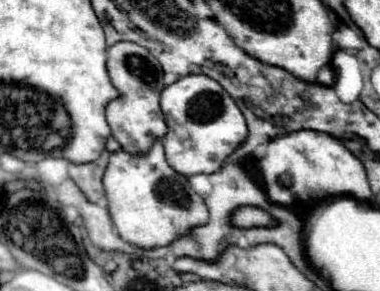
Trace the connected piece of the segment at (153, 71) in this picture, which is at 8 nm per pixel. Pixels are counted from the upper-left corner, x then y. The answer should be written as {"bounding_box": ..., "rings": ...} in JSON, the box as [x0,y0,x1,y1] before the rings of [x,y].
{"bounding_box":[107,42,167,154],"rings":[[[117,42],[107,50],[107,54],[107,70],[113,86],[119,90],[119,98],[107,106],[107,122],[113,130],[113,138],[129,154],[147,154],[153,142],[167,134],[167,124],[159,106],[159,96],[165,88],[161,64],[149,54],[149,50],[133,42]]]}

